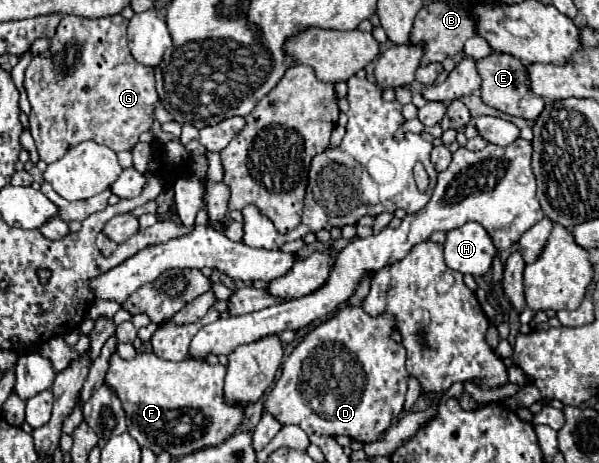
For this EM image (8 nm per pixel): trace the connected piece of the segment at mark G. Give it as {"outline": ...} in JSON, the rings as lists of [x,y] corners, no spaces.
{"outline":[[[64,16],[60,26],[52,38],[52,44],[46,54],[34,56],[28,70],[24,88],[32,106],[30,112],[30,132],[36,142],[36,150],[40,160],[46,164],[56,162],[66,154],[68,148],[84,142],[94,140],[112,148],[114,152],[132,150],[138,142],[138,136],[152,128],[154,122],[154,108],[160,102],[156,94],[154,70],[138,64],[128,50],[126,44],[126,26],[128,20],[122,16],[106,16],[106,18],[80,18],[80,16]]]}

